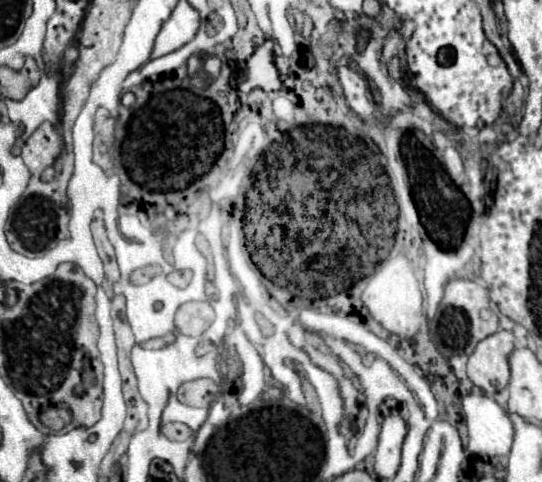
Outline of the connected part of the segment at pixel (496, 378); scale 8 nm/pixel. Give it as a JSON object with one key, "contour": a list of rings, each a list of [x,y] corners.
{"contour":[[[500,330],[496,334],[492,334],[490,338],[484,338],[474,354],[470,356],[468,360],[468,376],[470,380],[474,382],[474,386],[482,388],[482,390],[488,390],[490,386],[496,388],[496,390],[504,390],[510,382],[510,366],[508,366],[508,356],[512,354],[514,350],[514,334],[512,332],[506,332],[506,330]]]}

